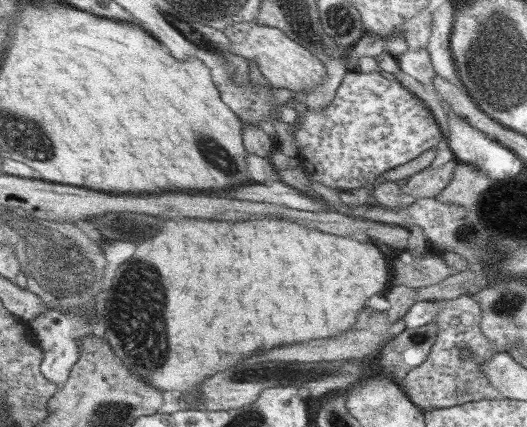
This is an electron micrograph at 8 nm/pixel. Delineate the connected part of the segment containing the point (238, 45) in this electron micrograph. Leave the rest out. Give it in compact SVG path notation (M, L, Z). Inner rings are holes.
M256 20L250 22L236 22L234 26L224 30L224 36L228 38L228 46L232 54L246 58L248 62L256 64L256 68L262 72L262 78L268 82L268 86L274 88L284 88L290 92L300 92L300 90L312 90L320 84L320 80L326 76L324 66L318 62L310 50L304 50L302 44L290 40L282 30L258 24Z

